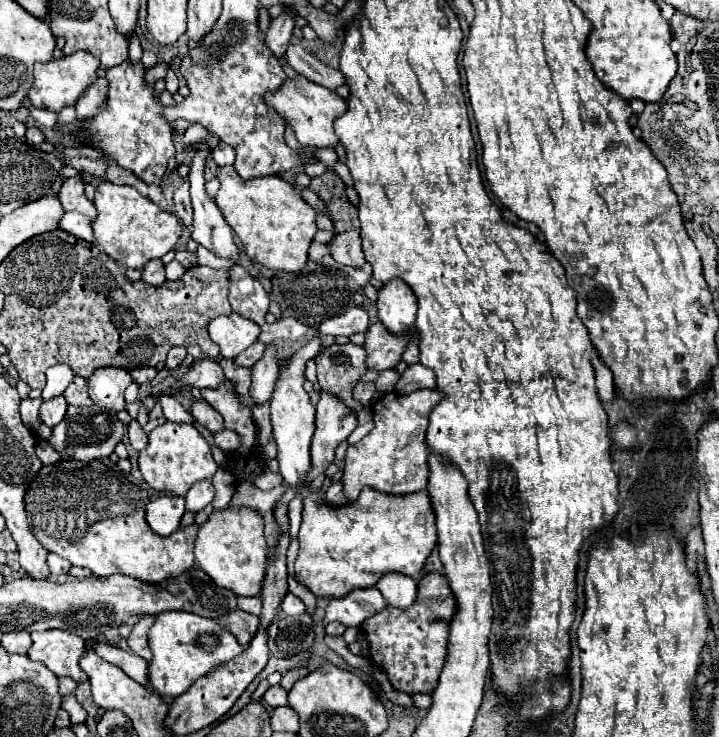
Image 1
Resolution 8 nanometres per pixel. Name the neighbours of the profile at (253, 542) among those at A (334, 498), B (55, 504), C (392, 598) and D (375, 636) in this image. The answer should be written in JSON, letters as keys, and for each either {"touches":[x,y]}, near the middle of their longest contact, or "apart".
{"A":"apart","B":{"touches":[193,546]},"C":"apart","D":"apart"}

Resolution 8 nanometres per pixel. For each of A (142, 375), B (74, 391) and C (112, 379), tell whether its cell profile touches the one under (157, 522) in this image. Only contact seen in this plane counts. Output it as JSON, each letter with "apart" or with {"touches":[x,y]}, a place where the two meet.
{"A":"apart","B":"apart","C":"apart"}

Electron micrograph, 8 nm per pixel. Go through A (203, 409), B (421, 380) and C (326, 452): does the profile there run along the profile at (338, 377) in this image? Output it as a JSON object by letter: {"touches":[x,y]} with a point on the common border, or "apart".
{"A":"apart","B":"apart","C":{"touches":[341,400]}}

